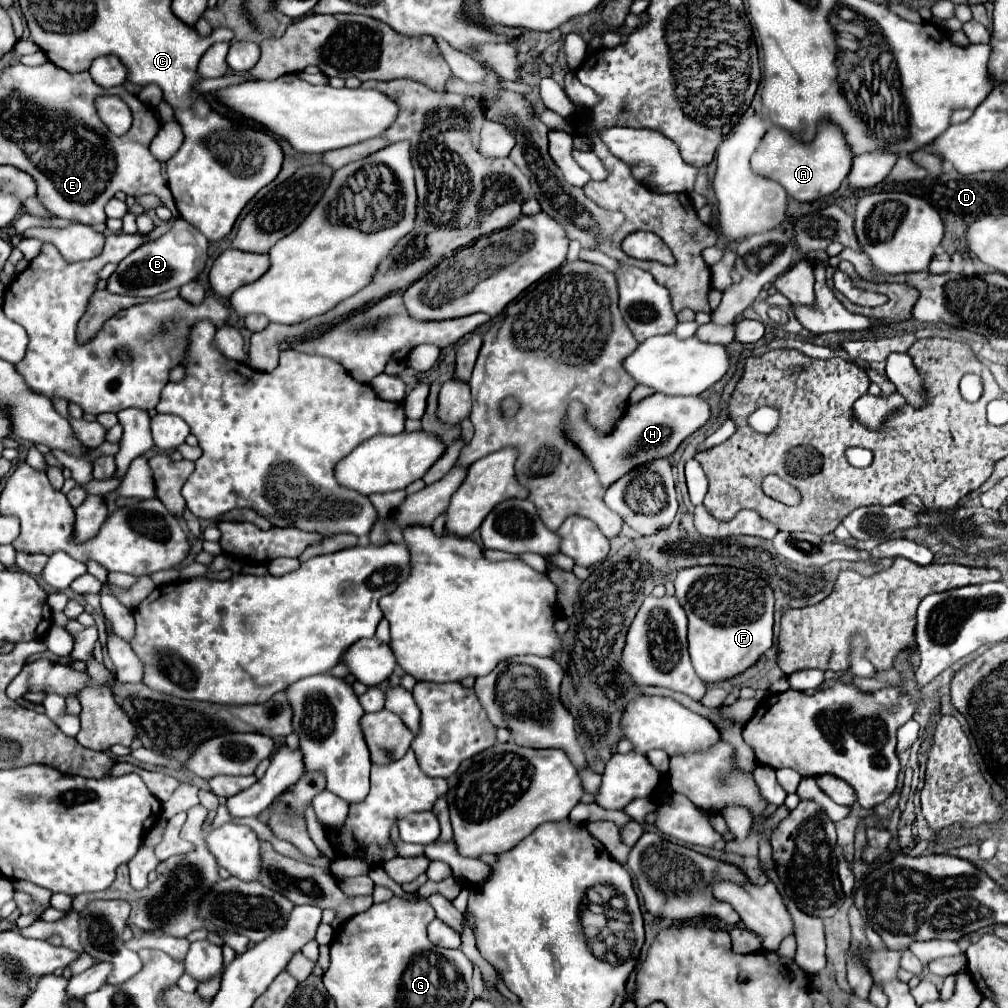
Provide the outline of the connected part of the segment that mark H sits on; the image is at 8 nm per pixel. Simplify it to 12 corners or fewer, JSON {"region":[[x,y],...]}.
{"region":[[700,396],[650,398],[612,434],[568,408],[566,432],[604,486],[670,456],[710,416]]}

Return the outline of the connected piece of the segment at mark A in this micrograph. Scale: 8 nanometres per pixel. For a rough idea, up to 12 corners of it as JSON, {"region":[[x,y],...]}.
{"region":[[834,124],[812,144],[770,126],[750,158],[798,202],[834,194],[852,152]]}

